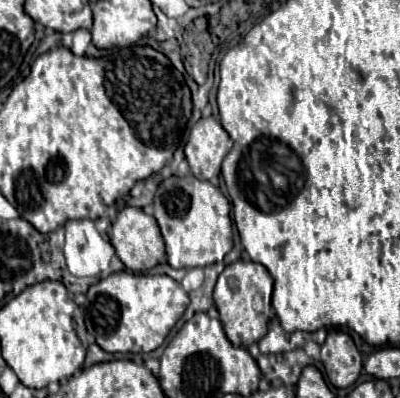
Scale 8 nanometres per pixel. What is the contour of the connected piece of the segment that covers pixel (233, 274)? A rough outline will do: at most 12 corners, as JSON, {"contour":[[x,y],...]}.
{"contour":[[256,262],[218,276],[214,304],[234,346],[248,348],[275,315],[274,280]]}

